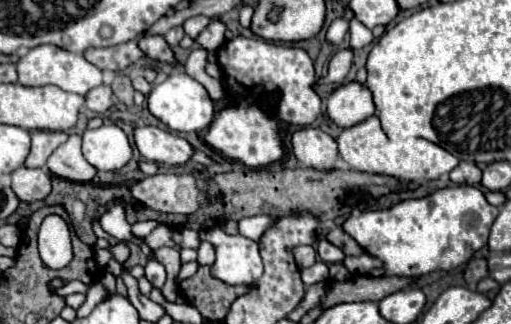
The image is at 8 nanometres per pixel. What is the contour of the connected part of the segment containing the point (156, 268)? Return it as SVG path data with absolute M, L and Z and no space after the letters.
M148 249L144 253L148 255L148 263L144 267L144 275L152 283L152 287L162 289L164 287L164 281L166 281L166 269L164 269L164 265L160 261L154 259L154 251L152 249Z

